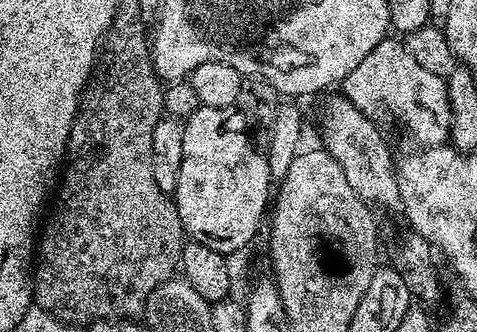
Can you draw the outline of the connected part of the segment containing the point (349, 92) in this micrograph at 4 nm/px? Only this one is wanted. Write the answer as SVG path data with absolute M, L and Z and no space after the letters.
M387 35L372 47L372 51L368 51L368 55L364 55L364 59L360 59L360 67L341 81L340 89L346 100L351 101L364 116L374 119L377 113L387 113L408 132L414 133L419 146L429 147L443 144L450 132L451 112L446 80L420 67L397 36Z

